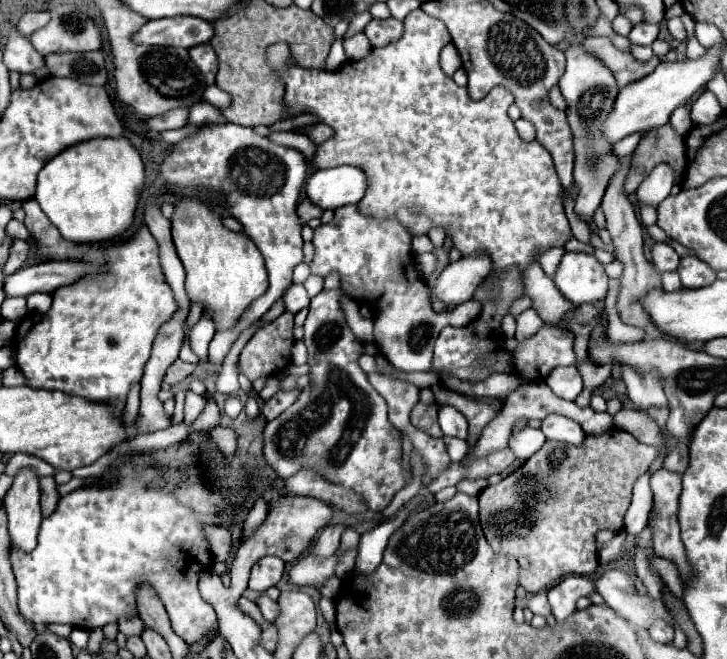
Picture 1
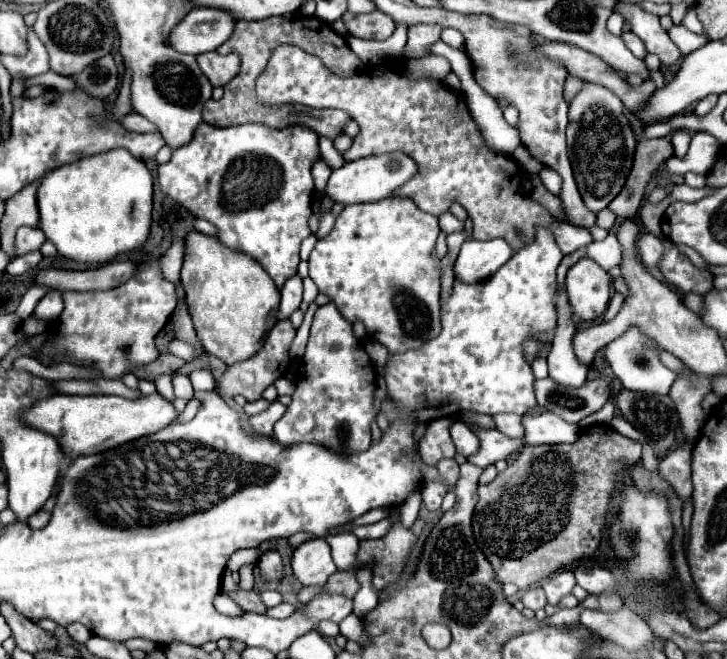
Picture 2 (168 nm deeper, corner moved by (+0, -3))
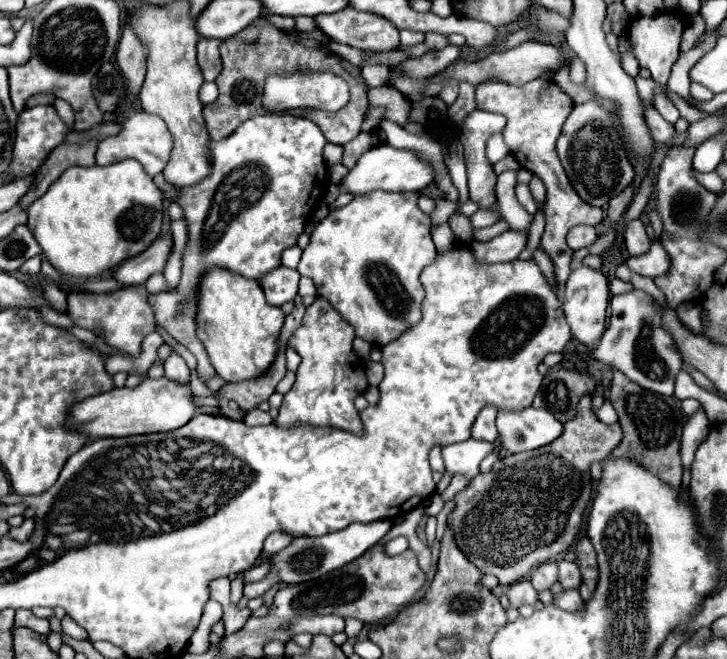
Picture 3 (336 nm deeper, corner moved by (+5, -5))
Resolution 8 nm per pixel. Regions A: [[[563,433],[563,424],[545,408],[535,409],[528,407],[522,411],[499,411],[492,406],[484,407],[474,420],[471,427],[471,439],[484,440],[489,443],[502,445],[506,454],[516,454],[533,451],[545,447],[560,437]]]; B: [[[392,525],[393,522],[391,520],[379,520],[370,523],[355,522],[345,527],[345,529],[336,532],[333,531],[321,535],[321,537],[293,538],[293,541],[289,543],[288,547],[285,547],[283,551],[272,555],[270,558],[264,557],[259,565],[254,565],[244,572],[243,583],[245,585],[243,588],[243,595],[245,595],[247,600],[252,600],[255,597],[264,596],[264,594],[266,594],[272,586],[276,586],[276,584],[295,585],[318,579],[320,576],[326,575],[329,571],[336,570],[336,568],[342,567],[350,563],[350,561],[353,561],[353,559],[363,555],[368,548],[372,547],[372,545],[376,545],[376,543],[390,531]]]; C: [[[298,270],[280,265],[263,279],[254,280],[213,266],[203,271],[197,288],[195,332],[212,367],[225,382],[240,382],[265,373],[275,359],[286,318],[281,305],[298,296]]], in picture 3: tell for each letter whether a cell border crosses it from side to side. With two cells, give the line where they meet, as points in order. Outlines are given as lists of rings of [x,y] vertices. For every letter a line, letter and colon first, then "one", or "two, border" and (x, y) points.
A: two, border (497, 412), (494, 419), (498, 434), (496, 437), (497, 442)
B: two, border (269, 558), (271, 569), (267, 575), (259, 580), (248, 581), (245, 584)
C: two, border (259, 280), (258, 282), (265, 299), (270, 304), (280, 307)

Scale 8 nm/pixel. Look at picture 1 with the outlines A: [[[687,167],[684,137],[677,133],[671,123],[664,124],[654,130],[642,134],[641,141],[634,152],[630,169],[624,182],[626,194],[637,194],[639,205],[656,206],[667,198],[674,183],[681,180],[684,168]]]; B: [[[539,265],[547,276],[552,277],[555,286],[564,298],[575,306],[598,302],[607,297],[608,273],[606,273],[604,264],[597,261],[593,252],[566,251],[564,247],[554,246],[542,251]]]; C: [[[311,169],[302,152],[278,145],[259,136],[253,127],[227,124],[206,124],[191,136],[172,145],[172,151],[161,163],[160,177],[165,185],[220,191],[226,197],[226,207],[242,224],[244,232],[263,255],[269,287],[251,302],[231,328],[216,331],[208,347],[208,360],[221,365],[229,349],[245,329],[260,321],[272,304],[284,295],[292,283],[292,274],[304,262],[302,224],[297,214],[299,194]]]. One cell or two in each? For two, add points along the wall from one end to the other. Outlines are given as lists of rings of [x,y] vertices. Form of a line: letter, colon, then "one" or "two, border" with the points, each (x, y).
A: two, border (677, 180), (672, 169), (665, 162), (662, 162), (640, 183), (636, 191)
B: two, border (565, 250), (558, 263), (552, 276)
C: one

